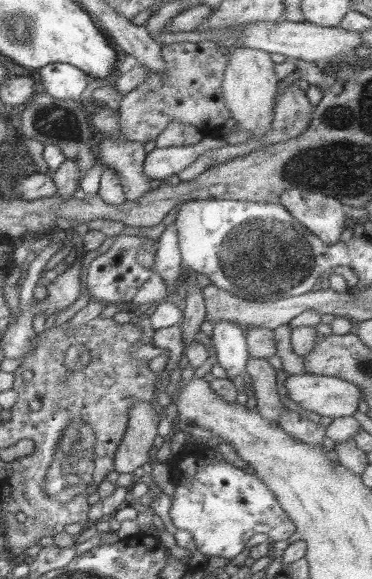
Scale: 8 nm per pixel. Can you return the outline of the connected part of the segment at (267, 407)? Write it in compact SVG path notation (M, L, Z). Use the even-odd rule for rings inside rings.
M249 355L245 371L252 379L257 401L255 409L264 419L274 423L274 427L278 427L278 419L282 417L285 405L276 390L277 377L274 367L268 363L267 359Z

